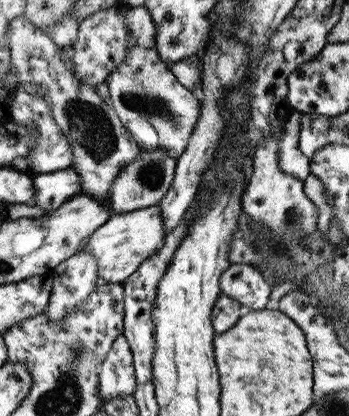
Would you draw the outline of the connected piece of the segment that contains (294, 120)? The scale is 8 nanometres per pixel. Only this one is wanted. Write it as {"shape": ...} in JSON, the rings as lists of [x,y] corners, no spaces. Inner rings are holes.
{"shape":[[[294,109],[286,120],[284,137],[280,140],[277,162],[283,173],[303,181],[310,176],[310,158],[301,152],[298,145],[302,113]]]}

